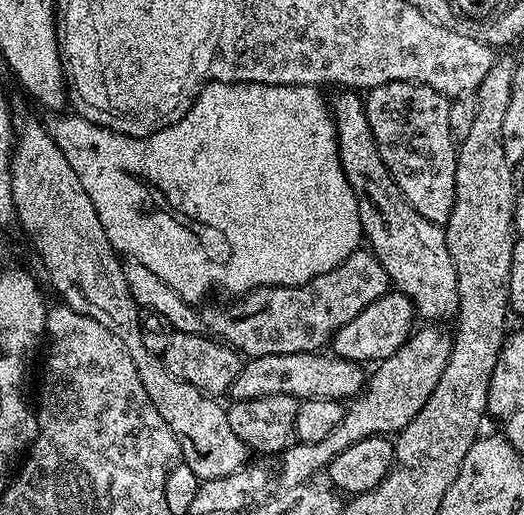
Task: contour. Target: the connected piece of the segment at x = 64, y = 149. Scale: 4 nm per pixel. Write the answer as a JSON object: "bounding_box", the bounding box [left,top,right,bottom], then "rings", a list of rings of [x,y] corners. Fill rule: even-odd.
{"bounding_box":[45,81,364,305],"rings":[[[208,81],[203,84],[190,107],[175,122],[145,137],[110,131],[108,127],[90,123],[74,113],[56,114],[51,120],[46,120],[45,126],[61,153],[65,153],[65,161],[73,165],[73,173],[77,173],[85,193],[89,193],[89,201],[93,201],[93,209],[97,209],[97,217],[101,217],[101,229],[105,229],[105,237],[109,237],[113,249],[124,256],[127,254],[126,258],[130,262],[145,265],[145,269],[150,269],[156,277],[161,277],[161,281],[165,281],[165,285],[169,285],[169,289],[177,292],[186,303],[195,305],[198,304],[198,299],[205,298],[214,287],[232,291],[232,296],[238,297],[256,287],[305,285],[305,281],[327,273],[329,269],[341,265],[345,257],[360,250],[364,237],[359,202],[341,169],[335,122],[328,100],[325,95],[323,99],[319,91],[322,90],[318,86]]]}

